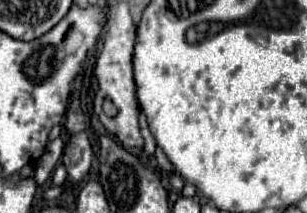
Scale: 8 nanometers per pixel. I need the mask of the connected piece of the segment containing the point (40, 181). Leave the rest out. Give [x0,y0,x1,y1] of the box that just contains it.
[34,137,64,187]

